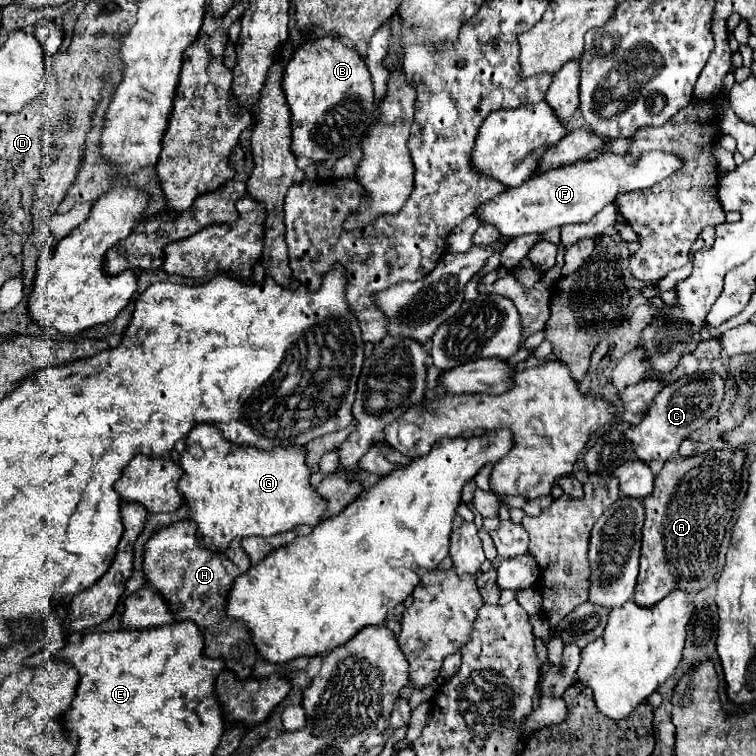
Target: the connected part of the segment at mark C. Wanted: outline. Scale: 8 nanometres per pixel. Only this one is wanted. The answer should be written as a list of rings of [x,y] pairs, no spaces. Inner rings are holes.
[[[707,370],[707,372],[695,372],[691,376],[681,376],[679,380],[667,384],[661,390],[661,394],[653,400],[653,406],[649,408],[643,422],[629,428],[625,432],[625,438],[633,442],[635,454],[643,462],[677,458],[681,442],[711,420],[713,412],[717,412],[719,404],[723,402],[725,392],[727,392],[725,382],[717,372]]]

